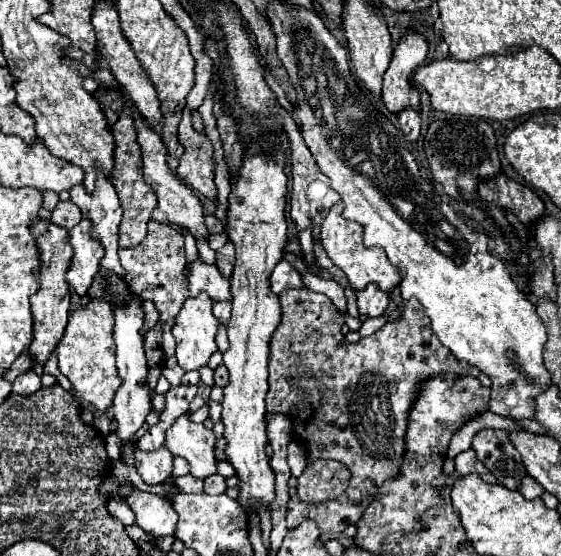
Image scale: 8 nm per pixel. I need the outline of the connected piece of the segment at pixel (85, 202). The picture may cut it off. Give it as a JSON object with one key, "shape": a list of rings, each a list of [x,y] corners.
{"shape":[[[101,175],[93,195],[87,195],[85,187],[73,187],[71,201],[81,209],[83,217],[91,221],[89,233],[105,249],[105,257],[101,261],[103,271],[115,273],[121,281],[125,281],[127,271],[121,267],[117,257],[117,249],[119,249],[117,231],[121,223],[121,205],[111,181],[105,179],[105,175]]]}

